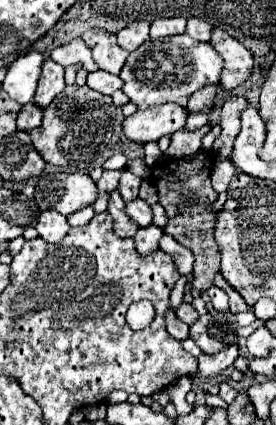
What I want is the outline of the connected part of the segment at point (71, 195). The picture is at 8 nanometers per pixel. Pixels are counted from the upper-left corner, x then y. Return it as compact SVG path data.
M45 174L37 178L35 202L41 210L57 210L63 216L91 206L97 200L97 186L87 174Z

